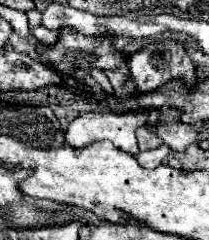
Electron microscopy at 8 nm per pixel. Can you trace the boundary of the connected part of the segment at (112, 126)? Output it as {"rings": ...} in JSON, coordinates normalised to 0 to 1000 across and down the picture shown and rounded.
{"rings":[[[665,450],[660,471],[388,471],[311,546],[311,579],[340,613],[416,613],[483,579],[531,588],[560,621],[627,646],[665,638],[646,546],[703,513],[713,458]]]}

